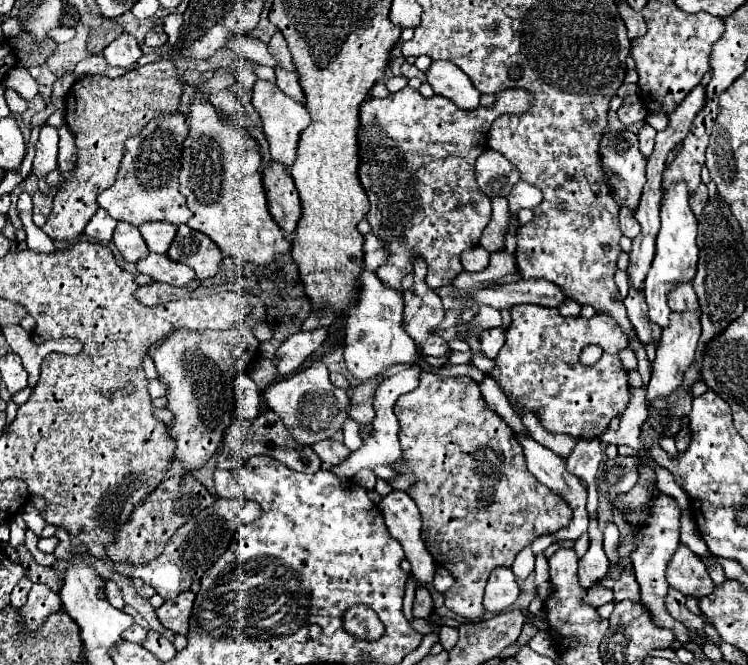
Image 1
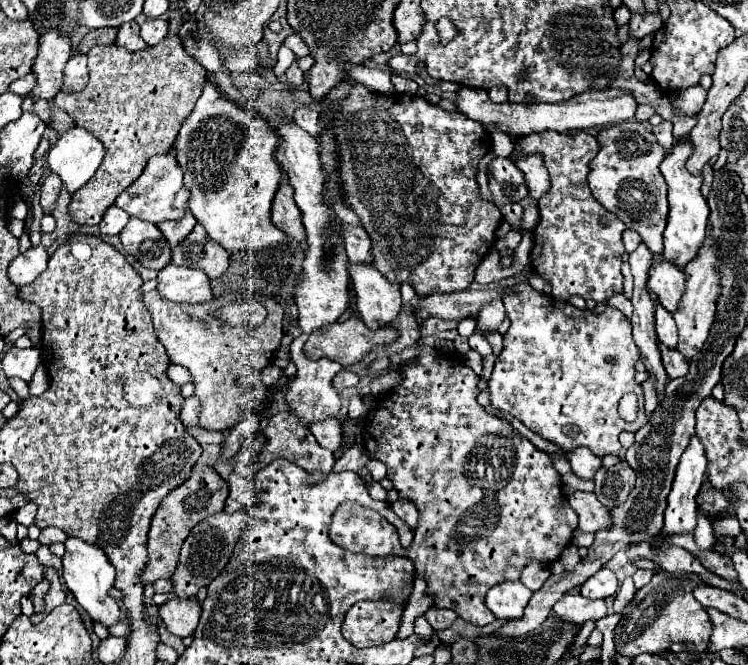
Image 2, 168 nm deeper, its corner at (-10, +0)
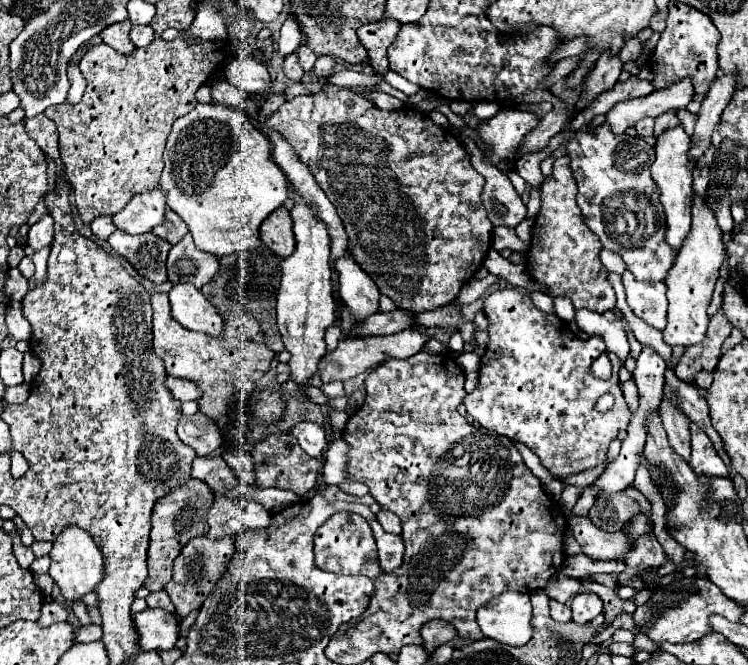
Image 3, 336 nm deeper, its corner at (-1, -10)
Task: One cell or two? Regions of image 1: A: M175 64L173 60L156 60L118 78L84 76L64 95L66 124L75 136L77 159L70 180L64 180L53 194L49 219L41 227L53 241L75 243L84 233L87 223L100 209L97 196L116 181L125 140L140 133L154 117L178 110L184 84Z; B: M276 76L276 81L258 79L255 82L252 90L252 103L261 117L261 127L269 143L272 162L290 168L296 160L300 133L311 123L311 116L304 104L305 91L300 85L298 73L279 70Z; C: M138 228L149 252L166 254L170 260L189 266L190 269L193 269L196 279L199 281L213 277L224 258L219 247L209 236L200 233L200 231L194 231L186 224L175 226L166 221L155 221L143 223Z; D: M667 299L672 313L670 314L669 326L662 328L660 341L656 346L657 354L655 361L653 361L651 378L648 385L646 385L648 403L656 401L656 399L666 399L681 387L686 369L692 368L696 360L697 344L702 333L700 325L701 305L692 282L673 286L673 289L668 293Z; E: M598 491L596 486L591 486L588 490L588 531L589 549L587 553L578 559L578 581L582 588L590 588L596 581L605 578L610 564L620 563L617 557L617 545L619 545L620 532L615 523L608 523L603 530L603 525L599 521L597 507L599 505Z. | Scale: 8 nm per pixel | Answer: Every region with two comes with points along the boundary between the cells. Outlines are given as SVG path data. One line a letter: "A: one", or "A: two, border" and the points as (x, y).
A: one
B: two, border (276, 81), (276, 85), (282, 91), (303, 104)
C: two, border (177, 226), (176, 233), (166, 250), (166, 254)
D: two, border (672, 312), (689, 309), (699, 312)
E: two, border (603, 530), (602, 550), (610, 563)

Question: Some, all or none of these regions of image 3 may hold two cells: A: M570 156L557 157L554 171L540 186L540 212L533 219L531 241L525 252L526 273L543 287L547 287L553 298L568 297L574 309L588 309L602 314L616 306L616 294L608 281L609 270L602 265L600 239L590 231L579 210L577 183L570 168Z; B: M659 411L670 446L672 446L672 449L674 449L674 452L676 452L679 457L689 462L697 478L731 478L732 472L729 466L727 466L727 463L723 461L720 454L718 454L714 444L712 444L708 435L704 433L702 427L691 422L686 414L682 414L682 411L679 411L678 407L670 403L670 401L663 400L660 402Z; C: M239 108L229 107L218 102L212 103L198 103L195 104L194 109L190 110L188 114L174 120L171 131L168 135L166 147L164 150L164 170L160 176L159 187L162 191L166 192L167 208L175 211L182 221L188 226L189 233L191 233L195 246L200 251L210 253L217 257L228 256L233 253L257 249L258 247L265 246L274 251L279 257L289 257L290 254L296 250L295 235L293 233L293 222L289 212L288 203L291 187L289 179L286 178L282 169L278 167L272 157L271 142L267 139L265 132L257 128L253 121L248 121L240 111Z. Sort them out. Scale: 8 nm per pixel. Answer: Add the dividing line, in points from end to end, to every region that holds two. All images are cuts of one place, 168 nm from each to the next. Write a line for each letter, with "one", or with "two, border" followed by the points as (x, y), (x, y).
A: one
B: two, border (690, 421), (688, 425), (691, 447), (689, 461)
C: two, border (285, 205), (278, 206), (259, 225), (259, 239), (263, 245)

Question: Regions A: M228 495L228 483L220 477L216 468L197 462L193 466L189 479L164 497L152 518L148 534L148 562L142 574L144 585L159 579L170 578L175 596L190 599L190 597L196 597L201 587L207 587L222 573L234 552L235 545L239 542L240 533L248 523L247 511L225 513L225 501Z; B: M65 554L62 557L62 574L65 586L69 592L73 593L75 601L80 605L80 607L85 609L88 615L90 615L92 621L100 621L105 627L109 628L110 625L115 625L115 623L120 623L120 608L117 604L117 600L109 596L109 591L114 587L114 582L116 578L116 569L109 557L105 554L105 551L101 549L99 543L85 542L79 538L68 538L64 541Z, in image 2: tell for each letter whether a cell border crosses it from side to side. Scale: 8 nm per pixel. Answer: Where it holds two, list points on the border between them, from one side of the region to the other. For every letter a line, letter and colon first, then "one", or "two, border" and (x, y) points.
A: two, border (223, 511), (221, 510), (206, 516), (188, 533), (180, 547), (176, 569), (169, 577)
B: one

